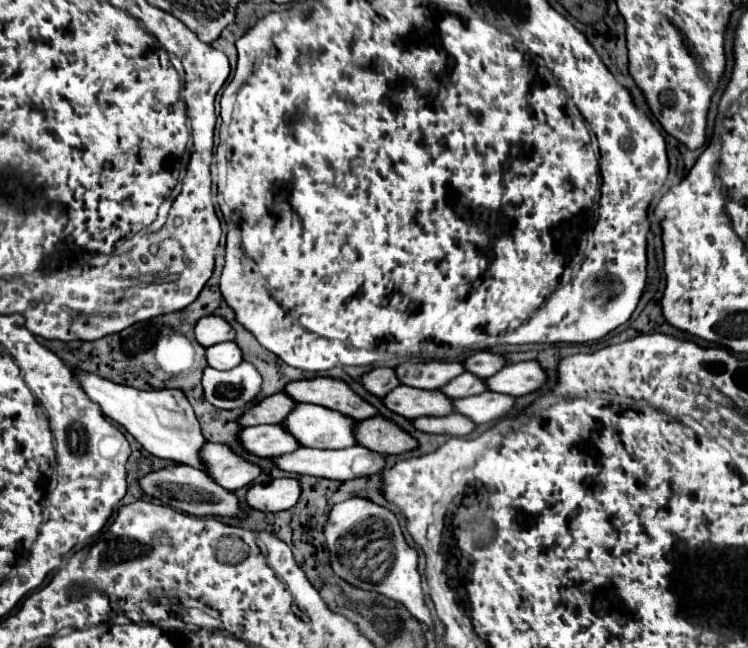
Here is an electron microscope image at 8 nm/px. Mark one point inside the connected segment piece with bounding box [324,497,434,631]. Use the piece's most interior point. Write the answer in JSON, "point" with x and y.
{"point":[390,566]}

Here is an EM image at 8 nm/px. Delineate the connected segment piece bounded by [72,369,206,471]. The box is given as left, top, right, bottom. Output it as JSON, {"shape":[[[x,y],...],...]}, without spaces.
{"shape":[[[72,369],[78,385],[82,391],[100,405],[102,413],[122,425],[150,455],[172,459],[176,463],[190,465],[194,469],[204,471],[206,465],[200,457],[202,447],[206,445],[206,439],[202,435],[202,429],[198,425],[198,419],[194,415],[192,405],[184,397],[180,389],[152,389],[152,391],[140,391],[130,385],[120,385],[114,381],[108,381],[104,377],[98,377],[94,373],[88,373],[84,369]]]}

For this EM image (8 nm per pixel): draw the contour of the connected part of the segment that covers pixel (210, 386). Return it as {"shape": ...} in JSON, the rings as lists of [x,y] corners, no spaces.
{"shape":[[[242,361],[230,371],[206,367],[202,385],[204,395],[212,405],[218,409],[236,409],[256,399],[256,395],[262,391],[262,377],[252,363]]]}

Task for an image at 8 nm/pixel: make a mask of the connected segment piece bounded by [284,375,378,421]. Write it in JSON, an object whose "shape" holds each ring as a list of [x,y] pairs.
{"shape":[[[318,375],[314,379],[294,381],[284,391],[298,403],[314,403],[328,409],[340,409],[340,413],[348,413],[358,421],[378,415],[378,409],[364,401],[344,379]]]}

